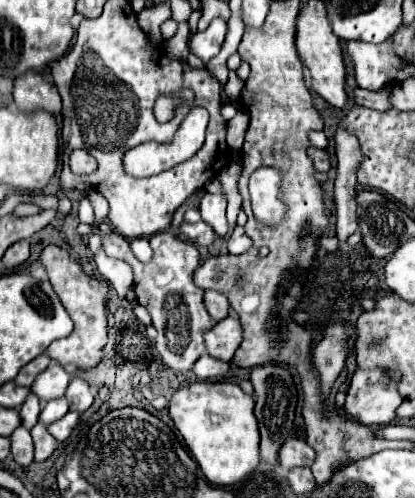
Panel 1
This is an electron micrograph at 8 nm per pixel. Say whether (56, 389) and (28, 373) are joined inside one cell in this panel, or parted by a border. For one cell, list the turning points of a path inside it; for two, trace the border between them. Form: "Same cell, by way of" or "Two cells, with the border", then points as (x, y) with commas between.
Two cells, with the border (30, 388), (37, 379), (37, 376), (44, 372), (45, 368), (49, 367), (52, 359)

